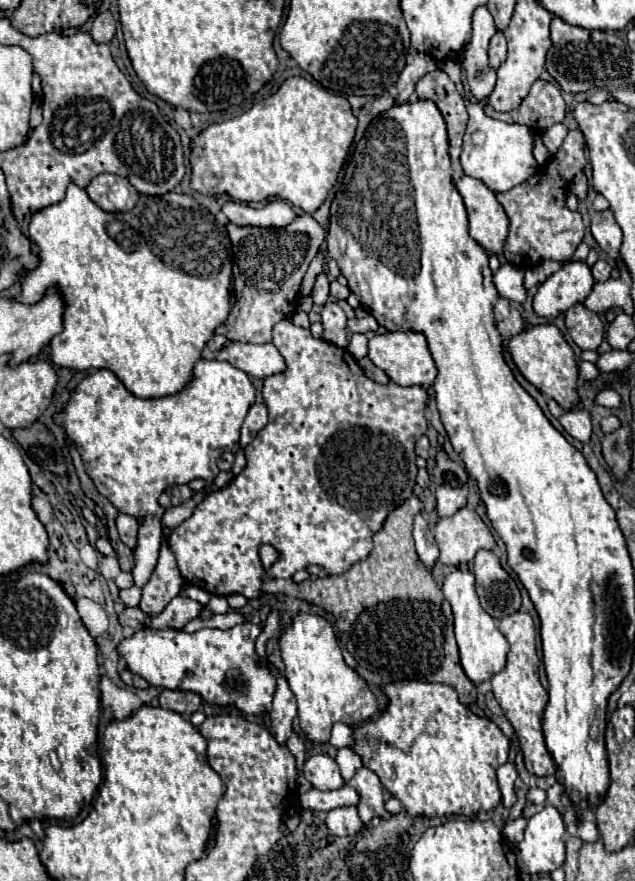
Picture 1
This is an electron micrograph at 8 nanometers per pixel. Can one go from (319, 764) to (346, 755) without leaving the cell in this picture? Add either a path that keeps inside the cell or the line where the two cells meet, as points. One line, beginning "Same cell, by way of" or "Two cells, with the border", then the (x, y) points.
Two cells, with the border (335, 758), (335, 761), (337, 761), (339, 767), (341, 768), (341, 775), (343, 776), (343, 779), (345, 780), (346, 784)

